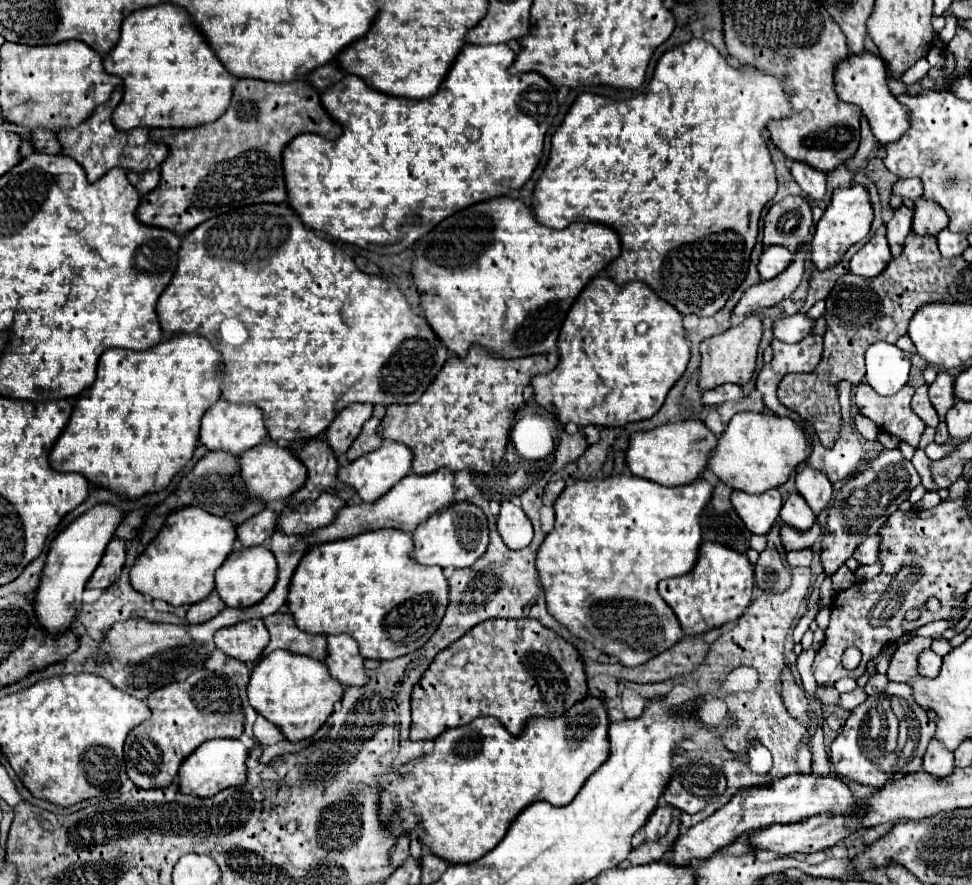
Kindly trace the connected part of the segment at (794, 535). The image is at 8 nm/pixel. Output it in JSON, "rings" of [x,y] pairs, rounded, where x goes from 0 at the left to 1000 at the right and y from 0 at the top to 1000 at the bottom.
{"rings":[[[802,590],[802,610],[805,610],[805,617],[813,624],[813,621],[825,621],[825,619],[831,619],[835,617],[842,608],[846,606],[846,597],[842,592],[835,594],[835,599],[829,599],[829,601],[823,601],[807,590]]]}

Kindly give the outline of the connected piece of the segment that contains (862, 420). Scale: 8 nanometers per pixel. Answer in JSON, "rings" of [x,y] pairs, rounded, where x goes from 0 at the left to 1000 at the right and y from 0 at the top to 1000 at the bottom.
{"rings":[[[881,468],[879,470],[879,484],[881,488],[885,488],[891,497],[901,497],[901,490],[903,490],[903,481],[899,481],[899,477],[887,468]]]}

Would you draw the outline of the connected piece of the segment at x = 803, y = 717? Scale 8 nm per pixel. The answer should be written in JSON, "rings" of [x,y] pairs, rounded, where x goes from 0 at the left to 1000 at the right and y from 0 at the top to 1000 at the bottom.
{"rings":[[[809,750],[809,757],[805,759],[805,791],[811,800],[811,805],[821,811],[823,816],[829,816],[829,823],[833,825],[833,809],[831,809],[831,789],[827,777],[819,773],[819,766],[815,764],[813,753]]]}

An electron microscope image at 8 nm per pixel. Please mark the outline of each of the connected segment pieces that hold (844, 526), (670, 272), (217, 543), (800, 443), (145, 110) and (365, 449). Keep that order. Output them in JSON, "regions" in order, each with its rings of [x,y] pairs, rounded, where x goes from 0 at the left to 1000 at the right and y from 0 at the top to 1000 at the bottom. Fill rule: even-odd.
{"regions":[[[[924,506],[907,508],[899,520],[893,522],[893,527],[887,533],[868,545],[860,554],[852,576],[852,592],[844,624],[848,649],[856,651],[893,606],[899,606],[903,597],[914,588],[914,583],[922,579],[930,565],[934,565],[936,556],[944,547],[947,547],[944,533],[940,531],[938,522],[926,513]]],[[[710,45],[708,50],[687,56],[677,68],[665,106],[658,106],[658,108],[654,108],[650,113],[642,113],[642,115],[632,115],[628,111],[619,111],[619,108],[611,108],[611,106],[597,106],[593,111],[593,115],[586,120],[578,140],[574,142],[574,147],[568,154],[566,181],[560,188],[560,194],[556,197],[556,201],[549,210],[547,242],[558,255],[570,258],[570,260],[578,260],[584,253],[591,253],[595,249],[617,251],[628,258],[632,255],[632,260],[638,267],[640,287],[623,303],[623,307],[636,323],[658,316],[658,319],[667,321],[669,328],[673,328],[681,339],[685,339],[689,346],[693,346],[702,357],[706,357],[706,355],[735,357],[739,350],[745,348],[745,344],[753,334],[753,330],[765,319],[767,307],[770,307],[772,285],[776,280],[778,264],[780,264],[782,240],[790,231],[790,226],[794,226],[798,219],[798,194],[796,194],[796,185],[794,185],[794,179],[788,167],[788,158],[786,158],[784,149],[788,147],[788,140],[792,136],[807,133],[807,129],[813,129],[813,115],[807,108],[807,102],[796,86],[784,84],[784,81],[776,79],[774,75],[753,77],[739,61],[739,56],[735,56],[735,52],[730,52],[728,47],[722,47],[722,45]],[[743,262],[755,262],[761,269],[728,269],[728,267],[737,267]]],[[[208,574],[179,576],[163,606],[150,617],[134,642],[134,660],[144,671],[169,678],[177,685],[189,685],[210,678],[220,667],[220,646],[239,624],[243,597],[237,588],[214,581]]],[[[761,466],[751,475],[747,488],[739,495],[739,504],[728,520],[728,529],[755,554],[782,558],[805,549],[819,527],[829,522],[831,508],[827,486],[815,472]]],[[[167,2],[154,9],[140,11],[126,25],[126,38],[115,59],[107,63],[107,77],[115,86],[123,86],[128,90],[128,108],[126,115],[117,122],[117,142],[128,147],[138,145],[200,145],[212,138],[220,138],[233,127],[237,118],[237,106],[241,102],[243,88],[230,77],[230,72],[222,66],[206,34],[195,25],[191,11]]],[[[385,470],[374,479],[370,493],[364,497],[364,502],[360,504],[360,508],[358,508],[358,513],[356,513],[356,518],[358,518],[360,522],[366,520],[366,518],[370,518],[370,515],[374,515],[374,513],[379,513],[379,511],[385,511],[385,508],[391,506],[393,495],[387,490],[387,481],[389,481],[389,479],[391,479],[391,475],[385,472]]]]}

